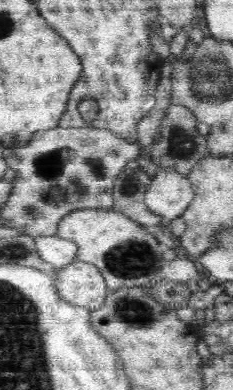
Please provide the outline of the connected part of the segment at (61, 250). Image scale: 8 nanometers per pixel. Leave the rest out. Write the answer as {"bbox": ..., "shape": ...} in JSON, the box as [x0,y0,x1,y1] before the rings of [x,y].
{"bbox":[34,235,77,269],"shape":[[[48,235],[48,237],[36,237],[34,240],[35,252],[39,258],[56,269],[72,263],[77,257],[77,245],[69,239]]]}

